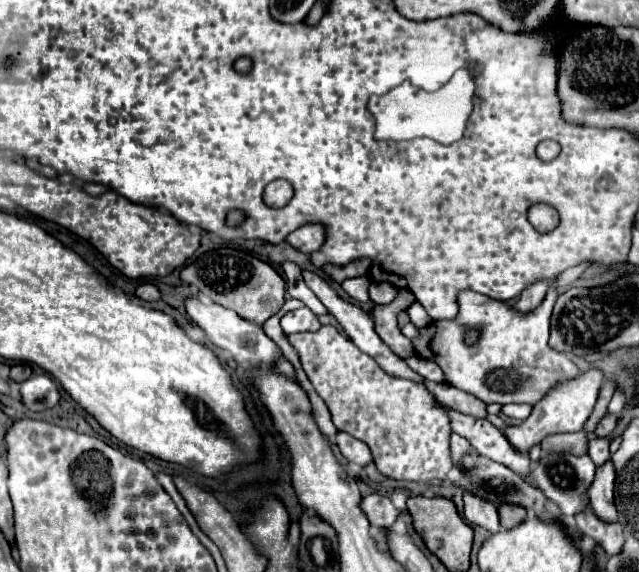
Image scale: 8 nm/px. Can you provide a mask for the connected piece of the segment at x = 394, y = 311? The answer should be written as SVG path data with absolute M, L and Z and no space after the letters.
M400 289L398 297L392 303L388 303L388 305L374 305L372 307L372 319L374 319L376 333L402 359L404 357L412 357L414 349L410 345L410 339L402 335L402 331L398 327L397 317L400 311L408 309L414 301L416 301L416 297L412 297L410 291Z

